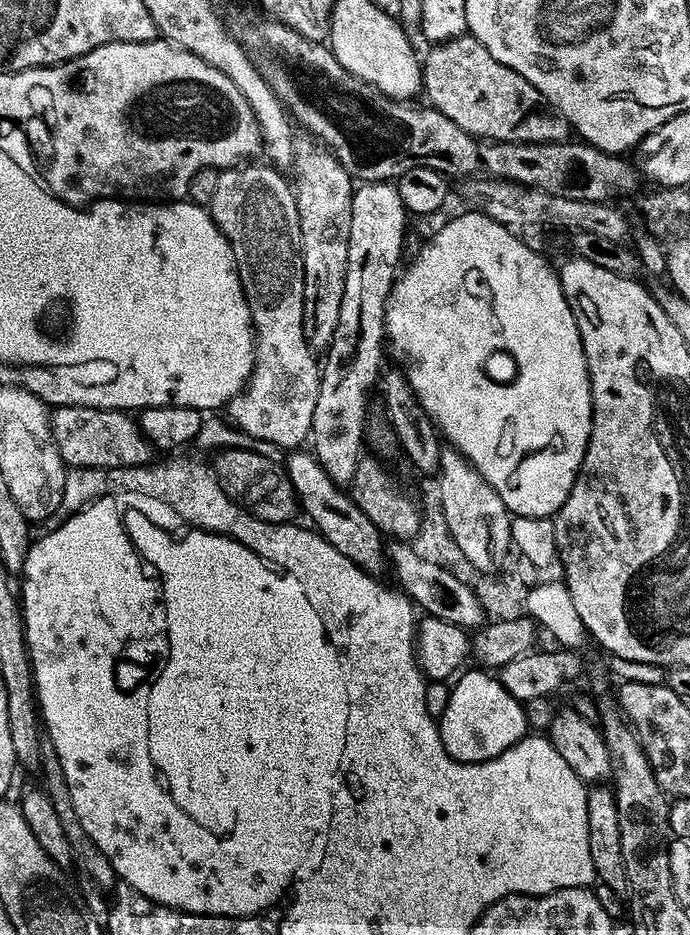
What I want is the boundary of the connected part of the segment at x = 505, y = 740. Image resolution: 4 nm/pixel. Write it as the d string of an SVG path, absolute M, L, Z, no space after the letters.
M484 670L478 671L482 672L466 673L453 686L452 693L444 704L444 713L438 716L444 749L452 755L452 759L464 764L493 760L524 739L529 731L528 716L524 713L525 705L512 697L495 675Z

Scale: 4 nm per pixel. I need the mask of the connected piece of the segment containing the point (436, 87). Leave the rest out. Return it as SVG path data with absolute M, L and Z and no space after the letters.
M456 34L453 36L456 36L453 40L444 40L437 48L430 49L428 57L423 57L422 60L422 92L425 97L428 95L427 103L431 107L437 108L442 114L446 114L446 118L450 118L450 122L454 122L454 126L466 130L474 137L489 142L503 142L506 144L562 144L569 139L570 125L568 121L559 114L553 114L545 107L542 103L540 91L530 82L526 82L526 78L522 78L517 72L510 70L502 62L498 62L498 58L494 58L494 54L490 54L490 50L486 50L486 46L482 46L482 42L478 42L478 38L474 38L470 34Z

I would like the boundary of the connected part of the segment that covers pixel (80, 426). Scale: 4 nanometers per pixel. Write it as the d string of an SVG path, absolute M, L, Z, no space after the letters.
M77 405L74 413L66 413L58 424L57 444L65 465L72 468L125 468L143 467L151 461L150 442L127 411L82 405Z

